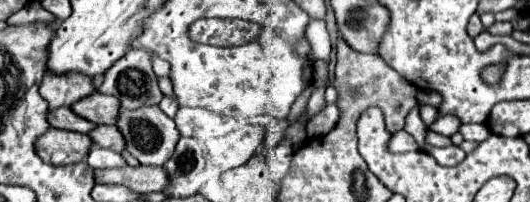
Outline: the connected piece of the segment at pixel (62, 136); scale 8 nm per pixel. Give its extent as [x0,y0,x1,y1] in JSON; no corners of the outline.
[38,129,92,165]

